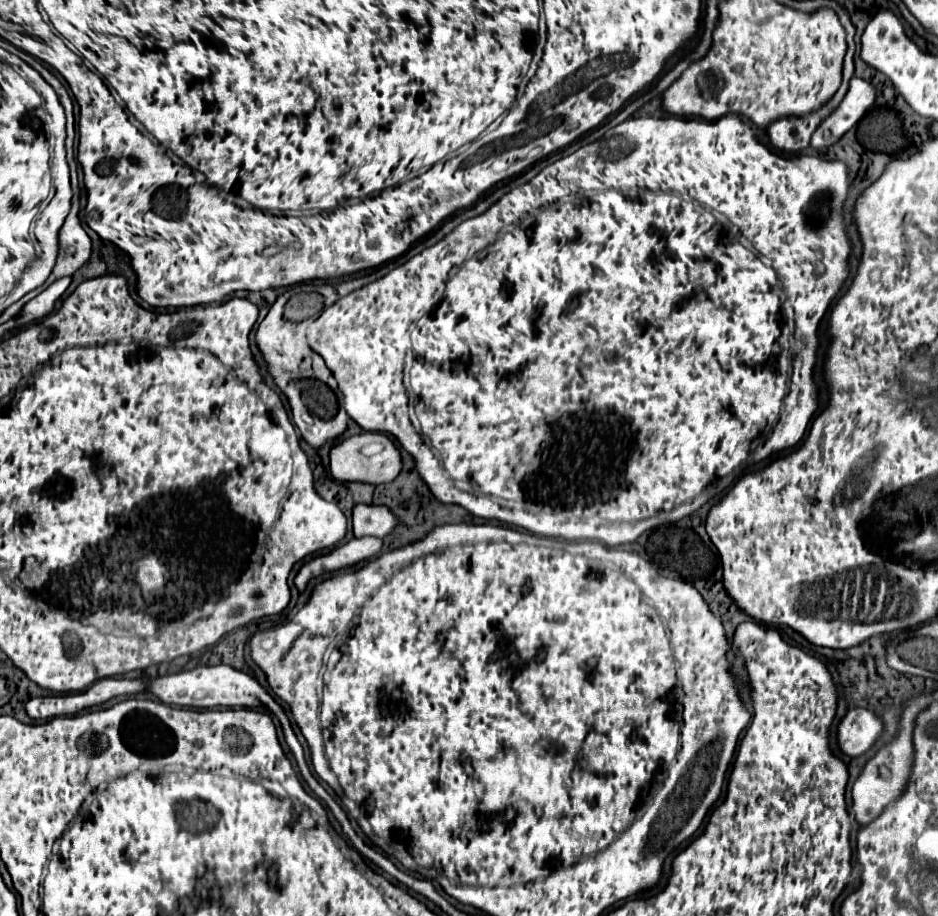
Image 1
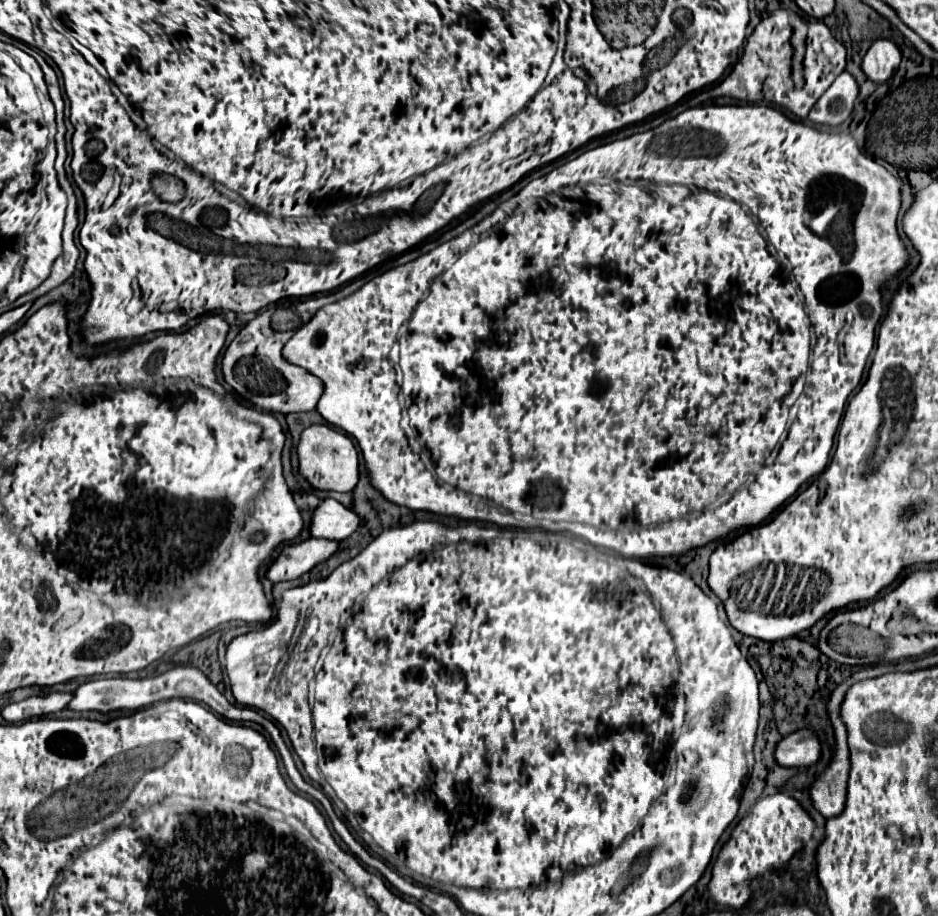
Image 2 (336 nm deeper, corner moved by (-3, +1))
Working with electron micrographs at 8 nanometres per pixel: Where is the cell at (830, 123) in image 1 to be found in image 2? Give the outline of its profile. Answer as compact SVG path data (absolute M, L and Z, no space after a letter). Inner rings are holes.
M844 71L842 75L836 77L830 89L816 101L808 119L816 125L836 127L848 119L856 97L858 97L858 85L854 77L848 71Z

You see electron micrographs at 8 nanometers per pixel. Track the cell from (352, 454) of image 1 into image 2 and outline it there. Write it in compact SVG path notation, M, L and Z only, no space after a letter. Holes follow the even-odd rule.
M312 425L302 431L298 441L298 473L314 489L352 491L358 483L358 453L344 433L328 425Z

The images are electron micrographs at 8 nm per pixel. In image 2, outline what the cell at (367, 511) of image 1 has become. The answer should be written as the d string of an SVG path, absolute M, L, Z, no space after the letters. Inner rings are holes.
M324 499L312 513L310 535L330 541L342 541L352 535L358 525L360 519L352 509L346 509L336 499Z

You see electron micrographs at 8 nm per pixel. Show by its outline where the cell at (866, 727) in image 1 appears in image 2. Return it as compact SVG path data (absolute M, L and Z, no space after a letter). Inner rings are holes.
M796 731L778 741L774 759L780 767L806 767L820 757L820 743L810 731Z

